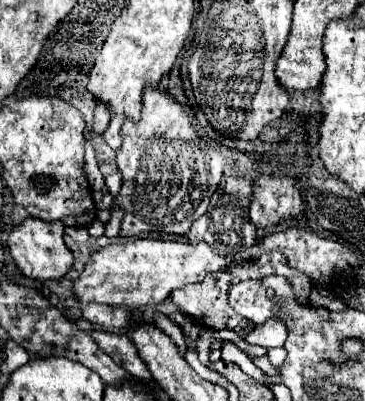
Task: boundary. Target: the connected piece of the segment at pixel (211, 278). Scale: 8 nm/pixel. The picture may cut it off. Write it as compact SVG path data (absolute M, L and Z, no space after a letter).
M235 265L235 267L227 267L221 269L217 273L207 275L203 281L189 285L187 289L177 289L169 295L171 303L175 303L181 311L185 311L189 317L197 319L201 325L209 327L209 329L221 329L221 319L233 319L237 317L237 321L245 321L243 317L239 317L231 305L229 305L229 289L233 283L243 281L243 279L251 279L253 275L253 265Z

